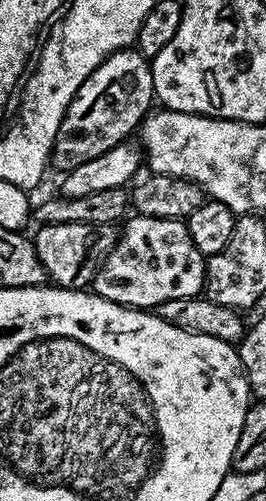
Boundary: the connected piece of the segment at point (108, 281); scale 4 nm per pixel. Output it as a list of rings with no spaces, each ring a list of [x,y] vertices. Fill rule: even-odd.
[[[132,215],[123,222],[122,228],[115,247],[108,250],[108,256],[91,283],[91,292],[130,309],[149,311],[166,303],[166,299],[186,299],[203,294],[206,259],[198,247],[194,247],[194,239],[190,239],[184,221]]]

